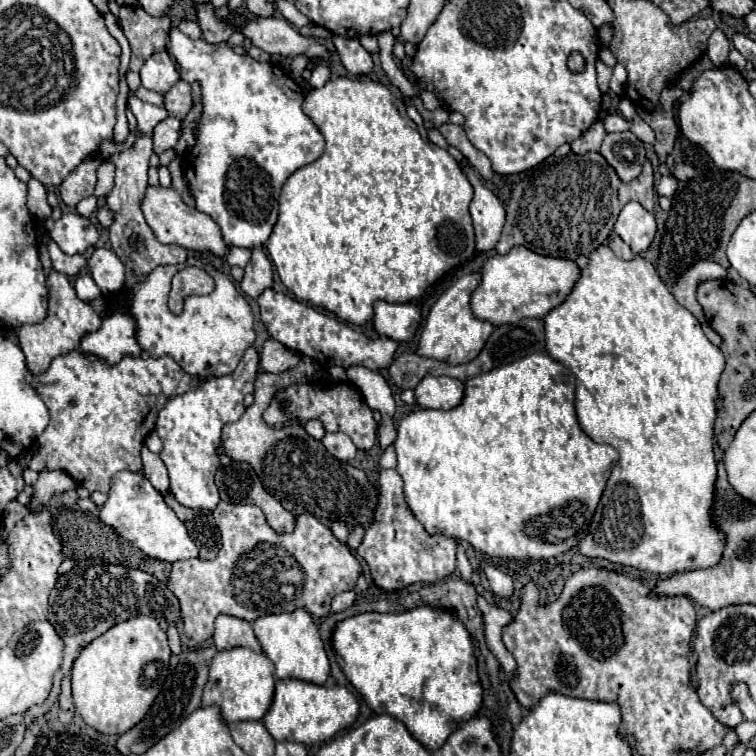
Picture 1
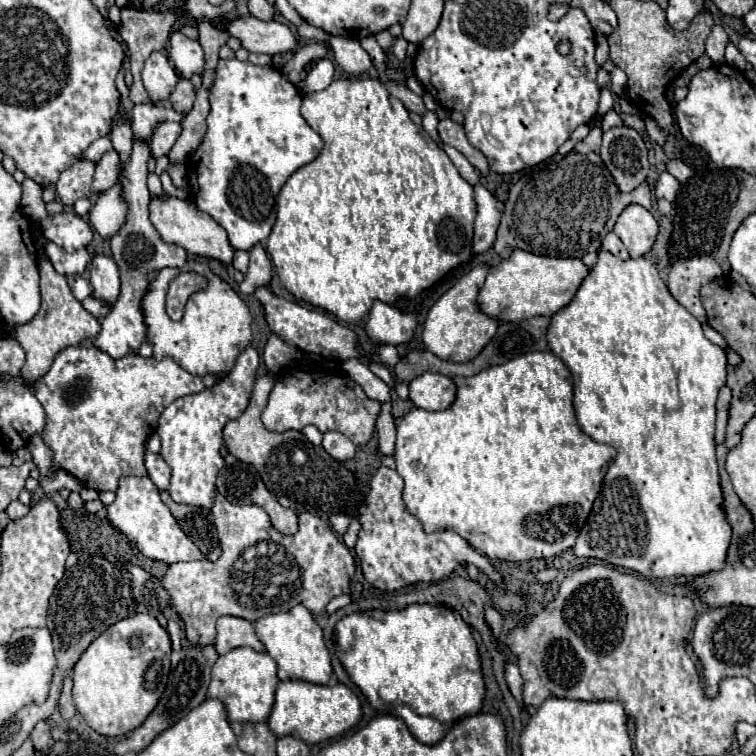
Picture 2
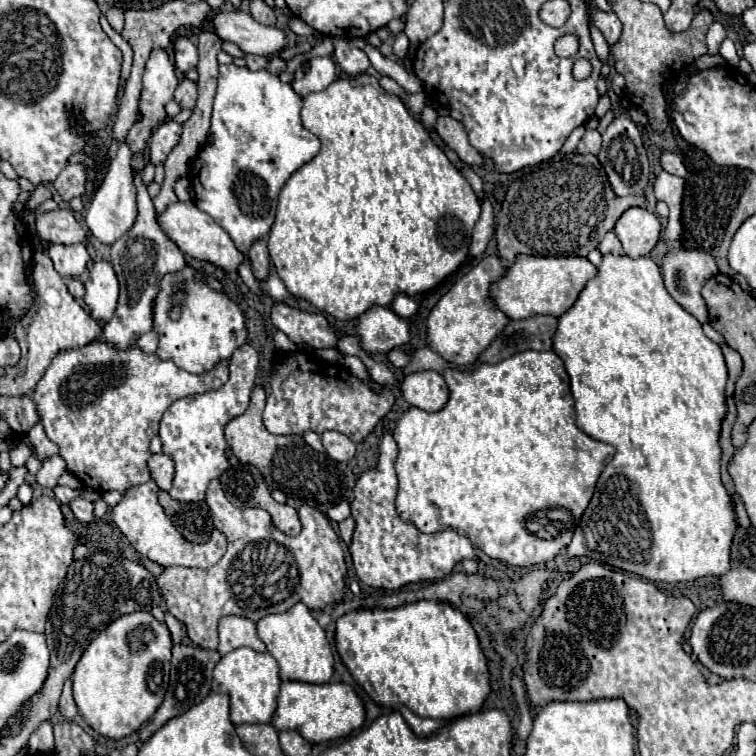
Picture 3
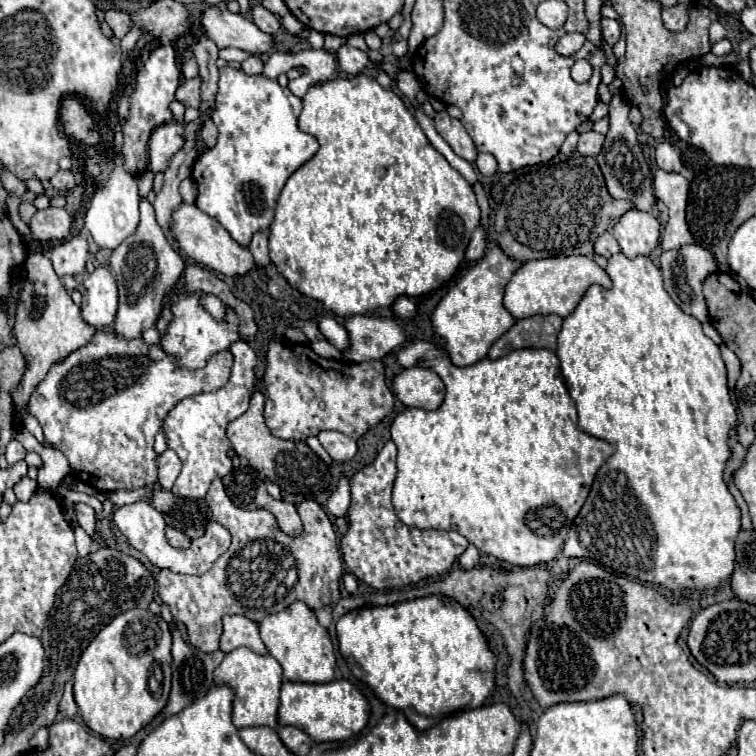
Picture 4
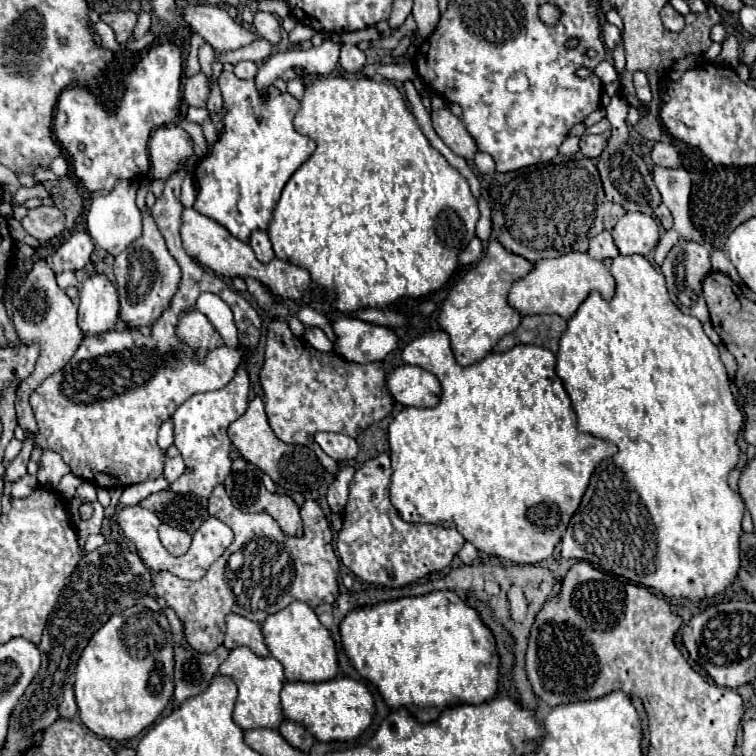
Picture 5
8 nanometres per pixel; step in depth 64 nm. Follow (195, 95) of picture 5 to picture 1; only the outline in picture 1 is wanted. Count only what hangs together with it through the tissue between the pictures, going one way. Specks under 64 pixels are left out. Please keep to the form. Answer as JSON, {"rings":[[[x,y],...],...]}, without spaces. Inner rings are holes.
{"rings":[[[178,80],[172,86],[172,90],[164,94],[164,100],[166,100],[164,108],[168,112],[172,112],[176,118],[182,120],[190,112],[190,108],[192,108],[192,90],[190,90],[190,84],[184,82],[184,80]]]}

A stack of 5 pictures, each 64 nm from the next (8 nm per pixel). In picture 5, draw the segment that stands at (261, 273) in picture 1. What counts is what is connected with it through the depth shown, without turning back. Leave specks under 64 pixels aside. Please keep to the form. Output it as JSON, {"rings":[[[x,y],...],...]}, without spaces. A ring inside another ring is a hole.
{"rings":[[[254,230],[252,236],[250,236],[250,242],[248,242],[256,254],[256,258],[264,264],[268,264],[272,258],[274,258],[274,250],[272,250],[272,242],[270,242],[270,236],[266,230]]]}

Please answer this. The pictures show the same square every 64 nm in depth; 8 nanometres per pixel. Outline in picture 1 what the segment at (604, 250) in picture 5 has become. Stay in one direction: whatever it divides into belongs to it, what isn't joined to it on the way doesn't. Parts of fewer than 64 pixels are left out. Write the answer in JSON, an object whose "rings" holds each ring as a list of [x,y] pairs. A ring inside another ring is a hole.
{"rings":[[[612,234],[612,240],[610,240],[610,248],[616,252],[616,256],[618,258],[626,258],[626,260],[630,260],[630,258],[634,258],[634,254],[630,252],[630,248],[616,236],[616,234]]]}

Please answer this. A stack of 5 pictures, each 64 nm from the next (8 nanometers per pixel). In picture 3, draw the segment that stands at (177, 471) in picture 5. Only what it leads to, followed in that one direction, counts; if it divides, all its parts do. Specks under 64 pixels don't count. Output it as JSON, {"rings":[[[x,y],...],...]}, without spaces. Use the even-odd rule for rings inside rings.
{"rings":[[[154,454],[148,462],[160,490],[168,490],[174,480],[174,460],[168,454]]]}

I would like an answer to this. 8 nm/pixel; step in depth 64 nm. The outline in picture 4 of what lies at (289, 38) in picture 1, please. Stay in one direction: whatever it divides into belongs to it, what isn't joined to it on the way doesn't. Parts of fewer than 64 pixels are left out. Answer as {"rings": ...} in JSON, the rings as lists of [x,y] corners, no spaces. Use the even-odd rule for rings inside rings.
{"rings":[[[208,6],[200,14],[200,26],[204,28],[206,36],[218,48],[242,48],[248,52],[264,54],[272,48],[274,38],[258,32],[256,24],[242,14],[232,14],[220,6]]]}

